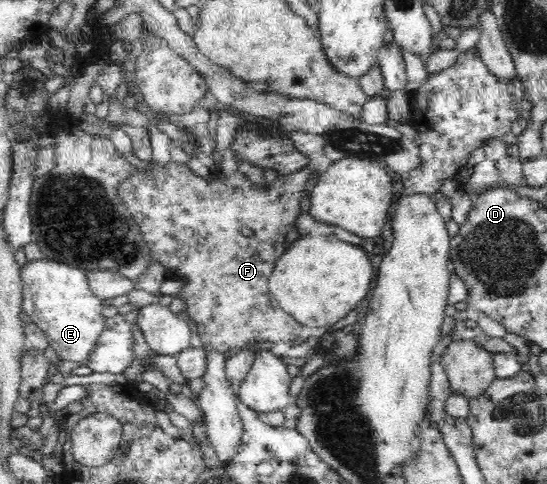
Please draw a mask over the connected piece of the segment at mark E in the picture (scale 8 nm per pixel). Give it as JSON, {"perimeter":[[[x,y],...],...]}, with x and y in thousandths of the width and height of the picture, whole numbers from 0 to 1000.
{"perimeter":[[[90,533],[49,539],[37,558],[42,583],[42,640],[79,684],[104,740],[155,752],[190,676],[188,624],[165,599],[159,568],[148,554]]]}

